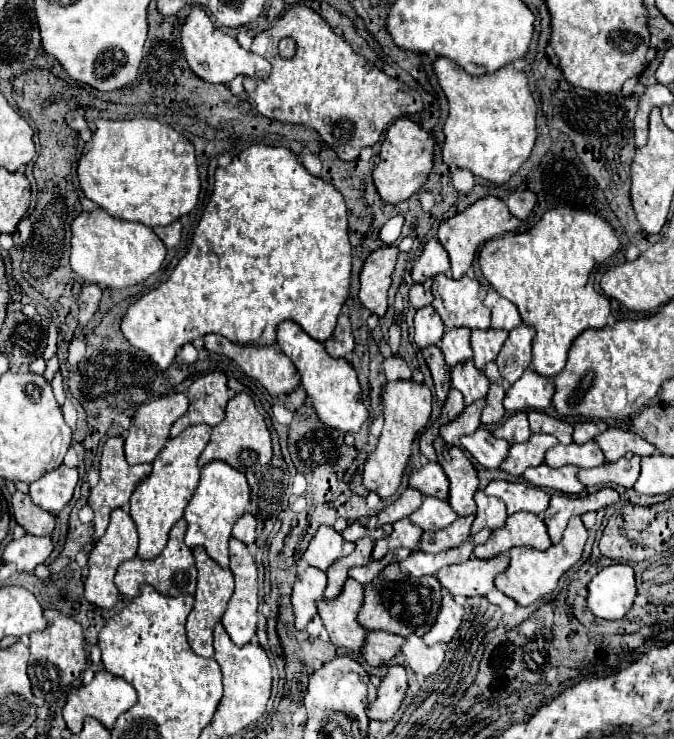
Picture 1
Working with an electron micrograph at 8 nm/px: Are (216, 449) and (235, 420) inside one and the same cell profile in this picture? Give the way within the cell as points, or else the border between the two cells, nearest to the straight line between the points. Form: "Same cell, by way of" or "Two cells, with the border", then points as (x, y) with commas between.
Same cell, by way of (234, 439)

